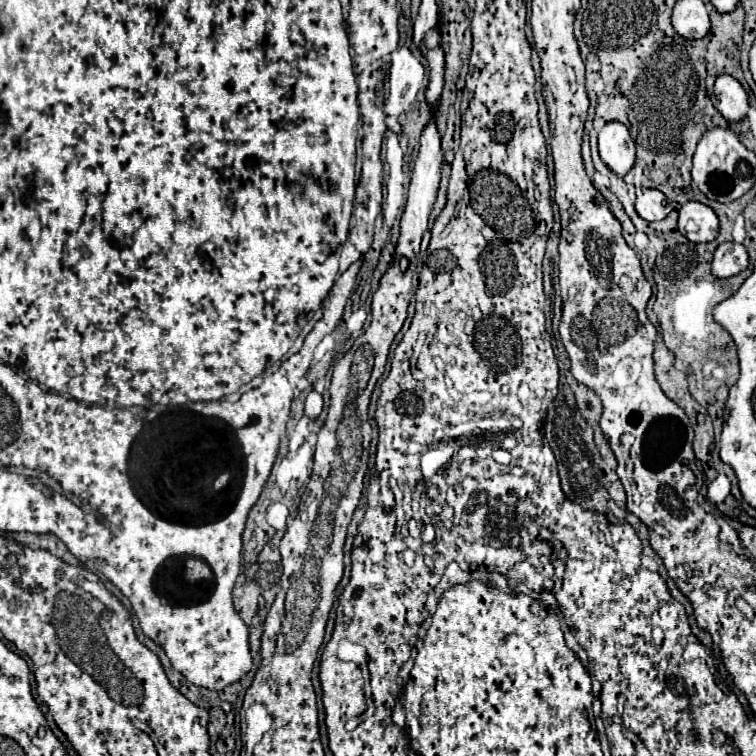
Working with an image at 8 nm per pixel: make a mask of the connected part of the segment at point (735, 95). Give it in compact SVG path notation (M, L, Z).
M724 74L716 78L712 104L728 122L738 122L748 112L748 94L736 78Z

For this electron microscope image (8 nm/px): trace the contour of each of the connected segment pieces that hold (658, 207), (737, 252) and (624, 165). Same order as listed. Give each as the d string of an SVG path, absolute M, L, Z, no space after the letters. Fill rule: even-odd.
M640 188L636 198L636 212L648 220L648 222L656 222L666 218L672 212L672 204L666 200L666 196L656 190L656 188Z
M724 242L716 248L712 260L712 274L716 278L730 278L748 268L748 252L738 242Z
M608 122L598 132L598 150L600 150L600 158L618 176L624 176L634 166L636 144L628 128L620 122Z

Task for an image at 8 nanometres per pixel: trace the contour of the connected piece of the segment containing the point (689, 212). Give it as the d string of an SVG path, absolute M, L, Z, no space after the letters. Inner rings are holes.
M686 202L680 208L678 230L690 242L712 242L718 236L718 216L702 202Z

